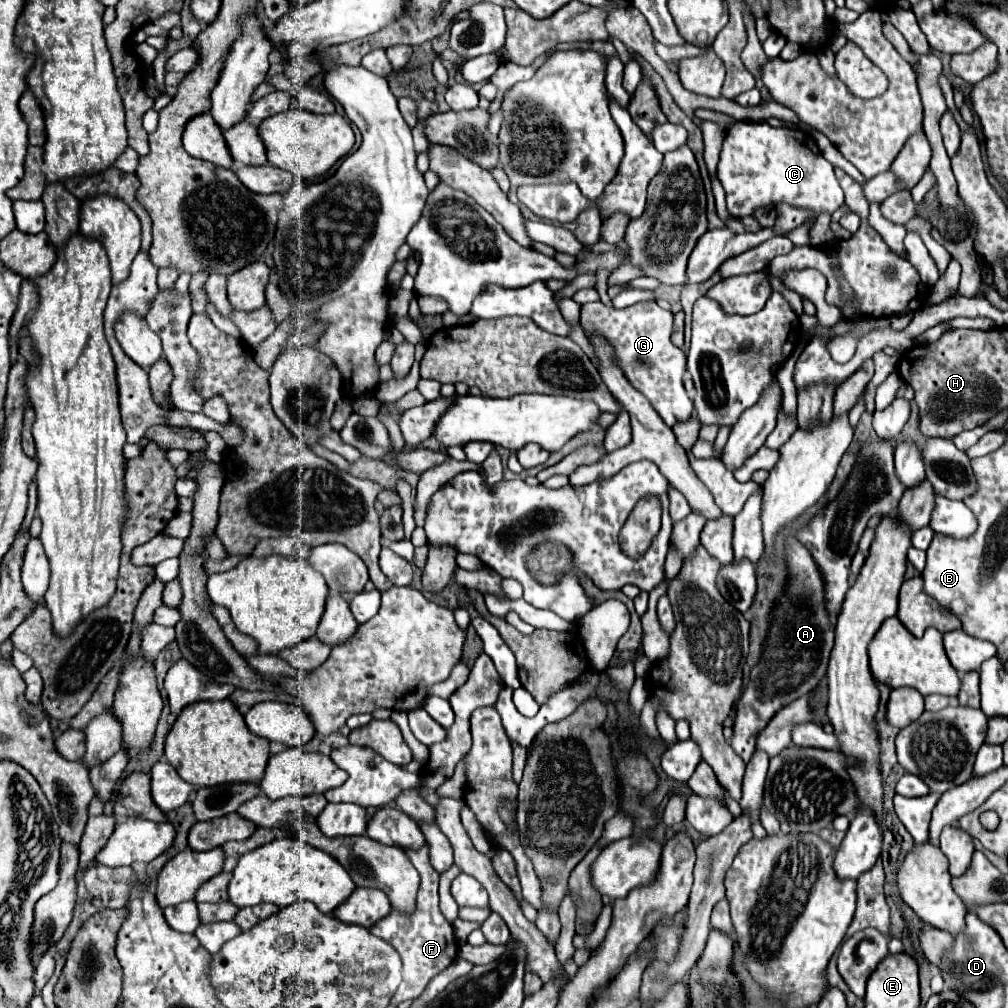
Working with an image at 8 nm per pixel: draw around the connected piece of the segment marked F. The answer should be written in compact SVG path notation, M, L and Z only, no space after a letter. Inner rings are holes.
M428 846L420 848L420 850L406 850L408 858L412 860L412 864L416 866L416 870L420 872L422 884L418 890L418 904L416 904L416 912L414 914L400 914L400 912L390 912L386 918L382 918L380 922L376 922L370 932L382 940L386 940L388 944L392 944L396 948L396 952L402 958L402 984L398 986L396 994L392 996L392 1004L398 1006L404 1000L414 1000L418 998L424 988L428 986L428 982L440 974L444 968L448 968L456 956L458 956L458 942L454 938L454 930L452 924L446 922L446 918L442 916L440 908L438 908L438 872L430 866L428 862Z

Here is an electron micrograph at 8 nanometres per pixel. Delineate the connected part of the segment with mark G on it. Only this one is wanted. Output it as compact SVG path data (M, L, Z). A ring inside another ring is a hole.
M598 302L582 304L580 328L590 338L590 334L600 334L608 344L614 346L616 362L624 368L628 382L648 398L652 408L662 416L668 426L684 422L692 416L692 400L688 398L682 376L686 372L686 354L670 342L672 334L672 312L662 310L656 302L638 302L624 310Z

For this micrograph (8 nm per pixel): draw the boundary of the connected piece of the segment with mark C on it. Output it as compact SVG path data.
M766 121L736 122L726 130L718 178L726 190L732 216L752 216L758 208L774 208L780 202L808 210L810 218L786 234L796 246L808 244L808 230L822 212L832 214L844 204L834 166L820 154L814 138L798 130L772 128Z

